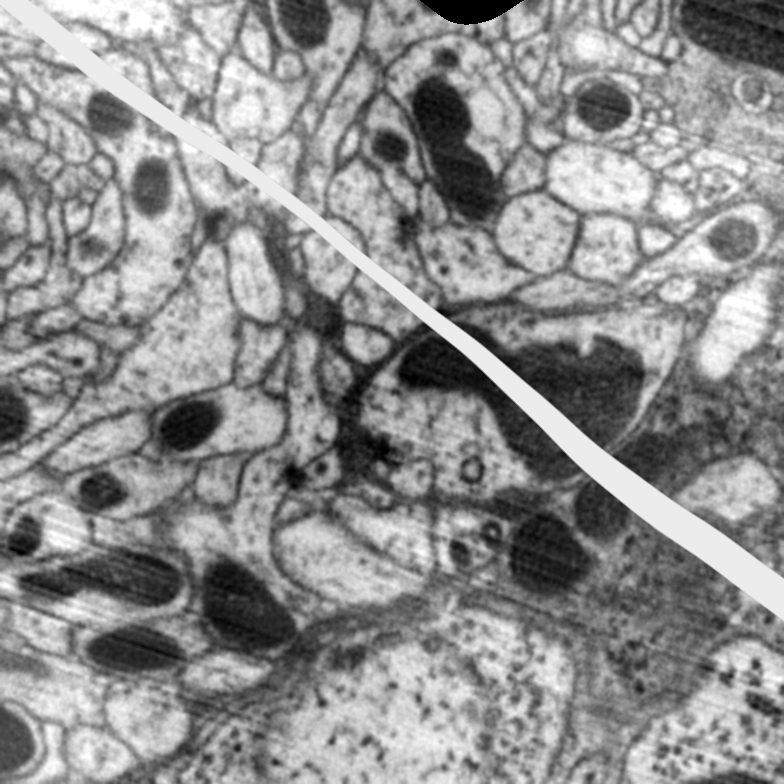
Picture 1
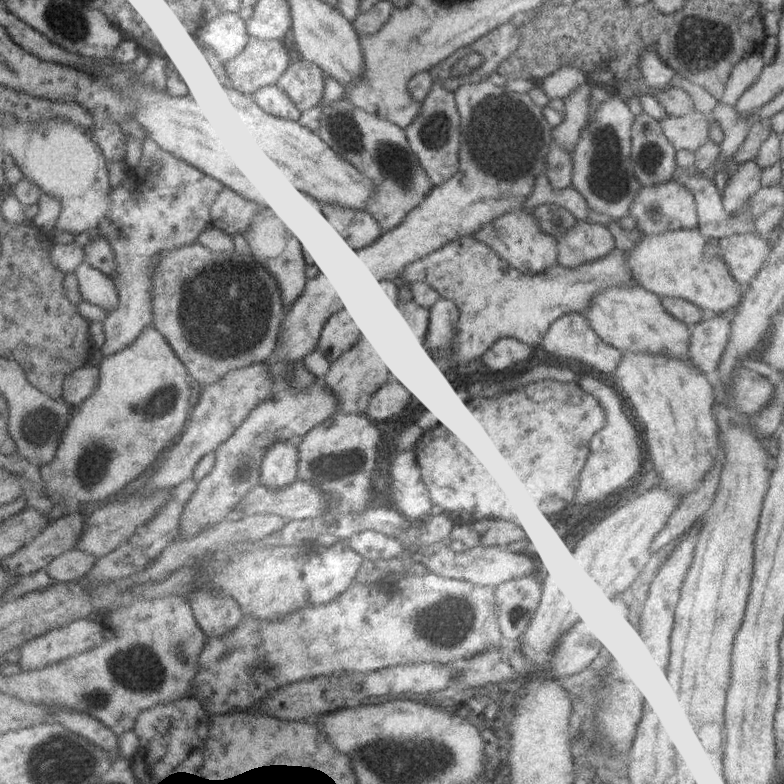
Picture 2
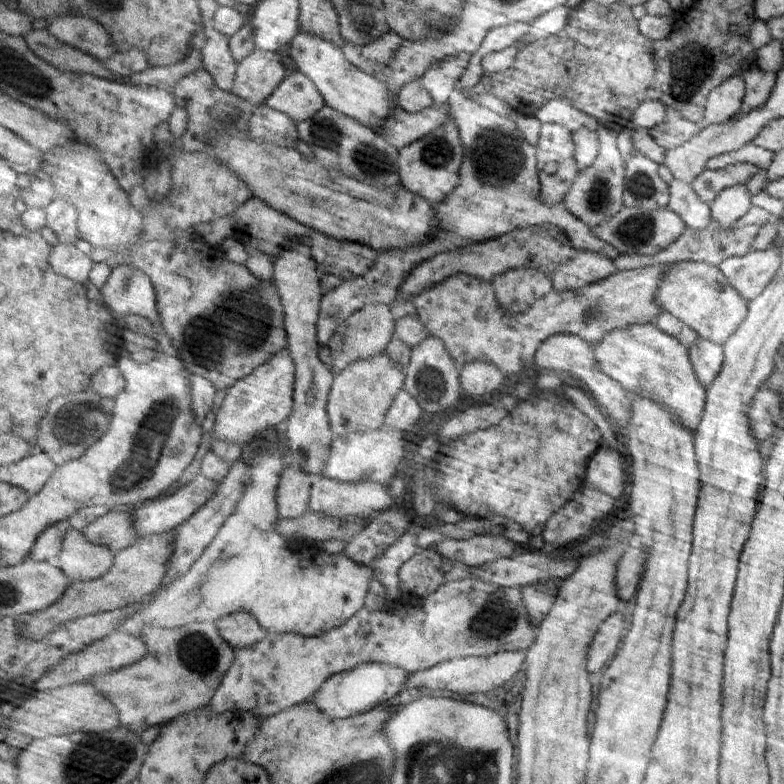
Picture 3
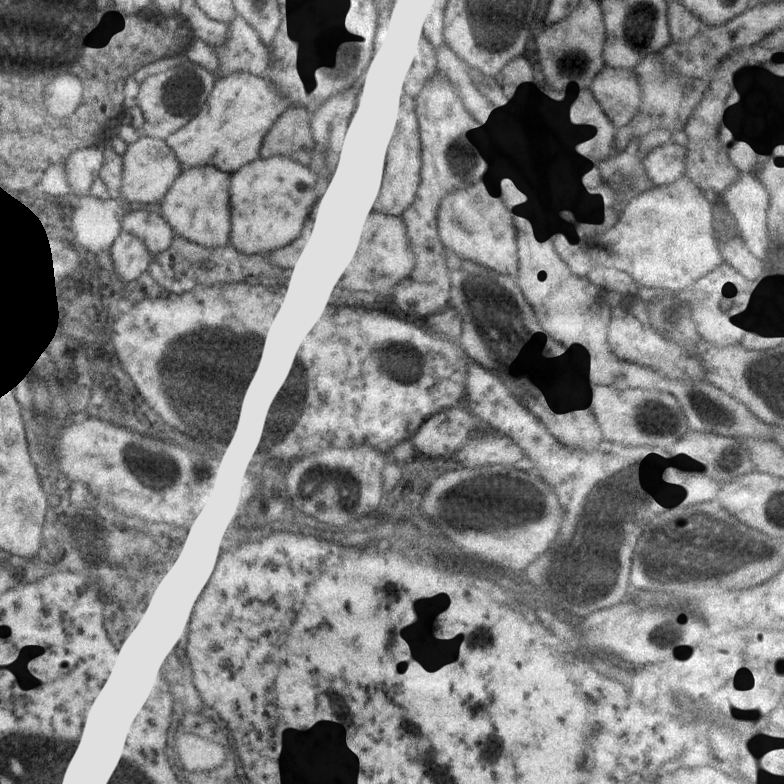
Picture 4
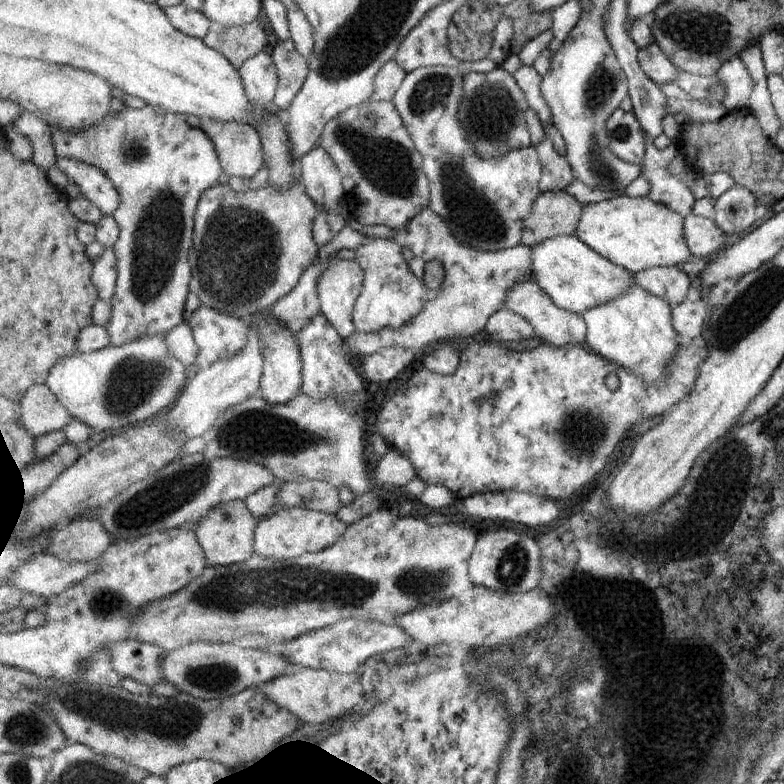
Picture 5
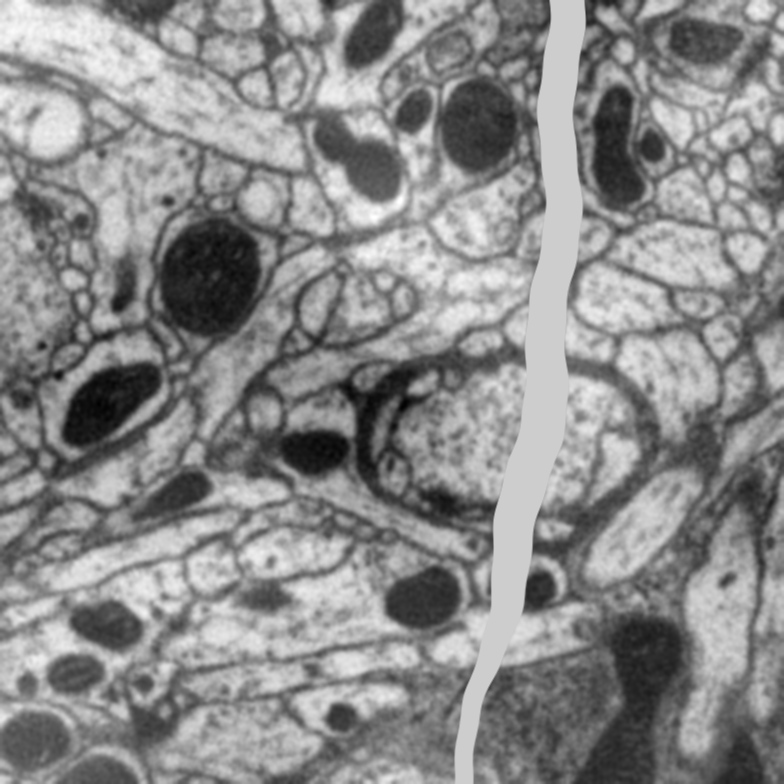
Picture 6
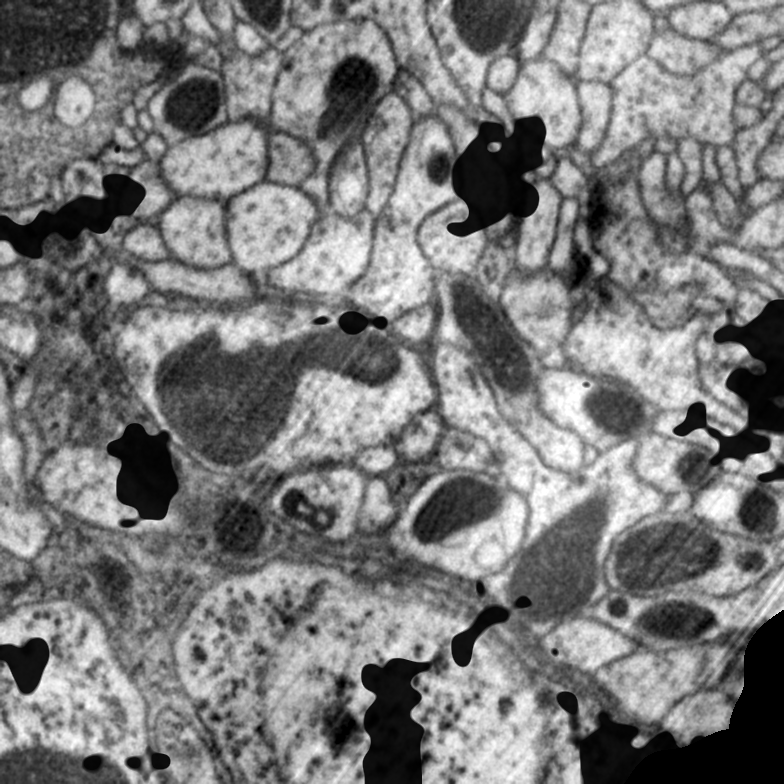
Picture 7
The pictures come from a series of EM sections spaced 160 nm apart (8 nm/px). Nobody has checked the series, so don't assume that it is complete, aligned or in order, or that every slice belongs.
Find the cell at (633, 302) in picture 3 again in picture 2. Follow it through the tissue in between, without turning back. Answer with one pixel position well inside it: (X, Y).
(495, 300)

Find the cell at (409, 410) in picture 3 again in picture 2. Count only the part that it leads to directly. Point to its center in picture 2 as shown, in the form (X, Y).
(394, 399)

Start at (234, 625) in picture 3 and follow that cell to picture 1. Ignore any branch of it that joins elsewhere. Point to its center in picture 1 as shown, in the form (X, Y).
(217, 484)

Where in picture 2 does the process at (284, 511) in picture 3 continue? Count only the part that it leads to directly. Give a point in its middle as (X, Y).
(280, 470)

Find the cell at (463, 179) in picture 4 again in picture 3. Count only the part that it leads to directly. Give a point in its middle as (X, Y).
(362, 395)

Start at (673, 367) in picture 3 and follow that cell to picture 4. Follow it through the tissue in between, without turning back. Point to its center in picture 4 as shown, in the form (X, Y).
(268, 200)

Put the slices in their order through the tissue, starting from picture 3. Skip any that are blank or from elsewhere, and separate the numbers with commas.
3, 2, 6, 5, 1, 7, 4

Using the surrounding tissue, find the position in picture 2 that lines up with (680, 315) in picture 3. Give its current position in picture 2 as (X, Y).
(688, 309)

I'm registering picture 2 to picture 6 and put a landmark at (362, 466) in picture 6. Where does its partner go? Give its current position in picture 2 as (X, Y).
(368, 472)

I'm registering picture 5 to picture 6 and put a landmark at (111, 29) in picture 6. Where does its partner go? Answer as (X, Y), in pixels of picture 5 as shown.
(131, 32)

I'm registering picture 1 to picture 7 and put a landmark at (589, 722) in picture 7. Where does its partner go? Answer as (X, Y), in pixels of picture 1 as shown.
(188, 730)

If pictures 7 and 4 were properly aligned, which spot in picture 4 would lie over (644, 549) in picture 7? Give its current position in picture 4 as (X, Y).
(658, 555)

